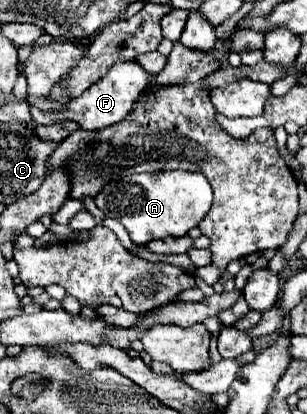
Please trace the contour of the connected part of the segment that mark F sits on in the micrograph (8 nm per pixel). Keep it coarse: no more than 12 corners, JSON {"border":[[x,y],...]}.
{"border":[[113,64],[61,112],[31,108],[37,124],[73,120],[83,130],[121,122],[151,76]]}

